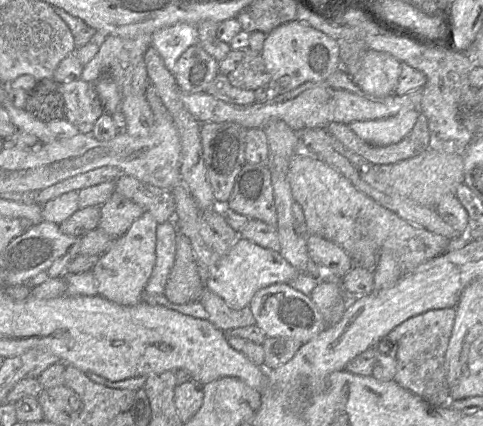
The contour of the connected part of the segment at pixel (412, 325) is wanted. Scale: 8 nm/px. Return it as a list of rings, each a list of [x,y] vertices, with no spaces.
[[[455,308],[428,311],[404,321],[383,338],[385,344],[391,345],[390,356],[396,364],[393,380],[435,407],[444,407],[450,401],[445,374],[445,354],[455,314]]]

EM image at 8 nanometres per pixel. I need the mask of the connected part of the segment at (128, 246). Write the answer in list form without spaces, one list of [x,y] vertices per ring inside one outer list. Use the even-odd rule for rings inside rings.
[[[144,211],[128,231],[115,238],[112,245],[99,257],[92,271],[97,281],[98,294],[119,305],[130,306],[143,298],[156,264],[156,239],[159,223],[149,212]]]

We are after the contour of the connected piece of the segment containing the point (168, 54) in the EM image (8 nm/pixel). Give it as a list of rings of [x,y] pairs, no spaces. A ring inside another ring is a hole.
[[[181,22],[154,32],[150,46],[158,52],[166,68],[172,72],[181,54],[199,43],[196,25]]]

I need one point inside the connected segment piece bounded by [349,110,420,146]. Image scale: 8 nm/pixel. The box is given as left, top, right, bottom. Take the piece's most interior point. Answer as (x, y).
(389, 131)

